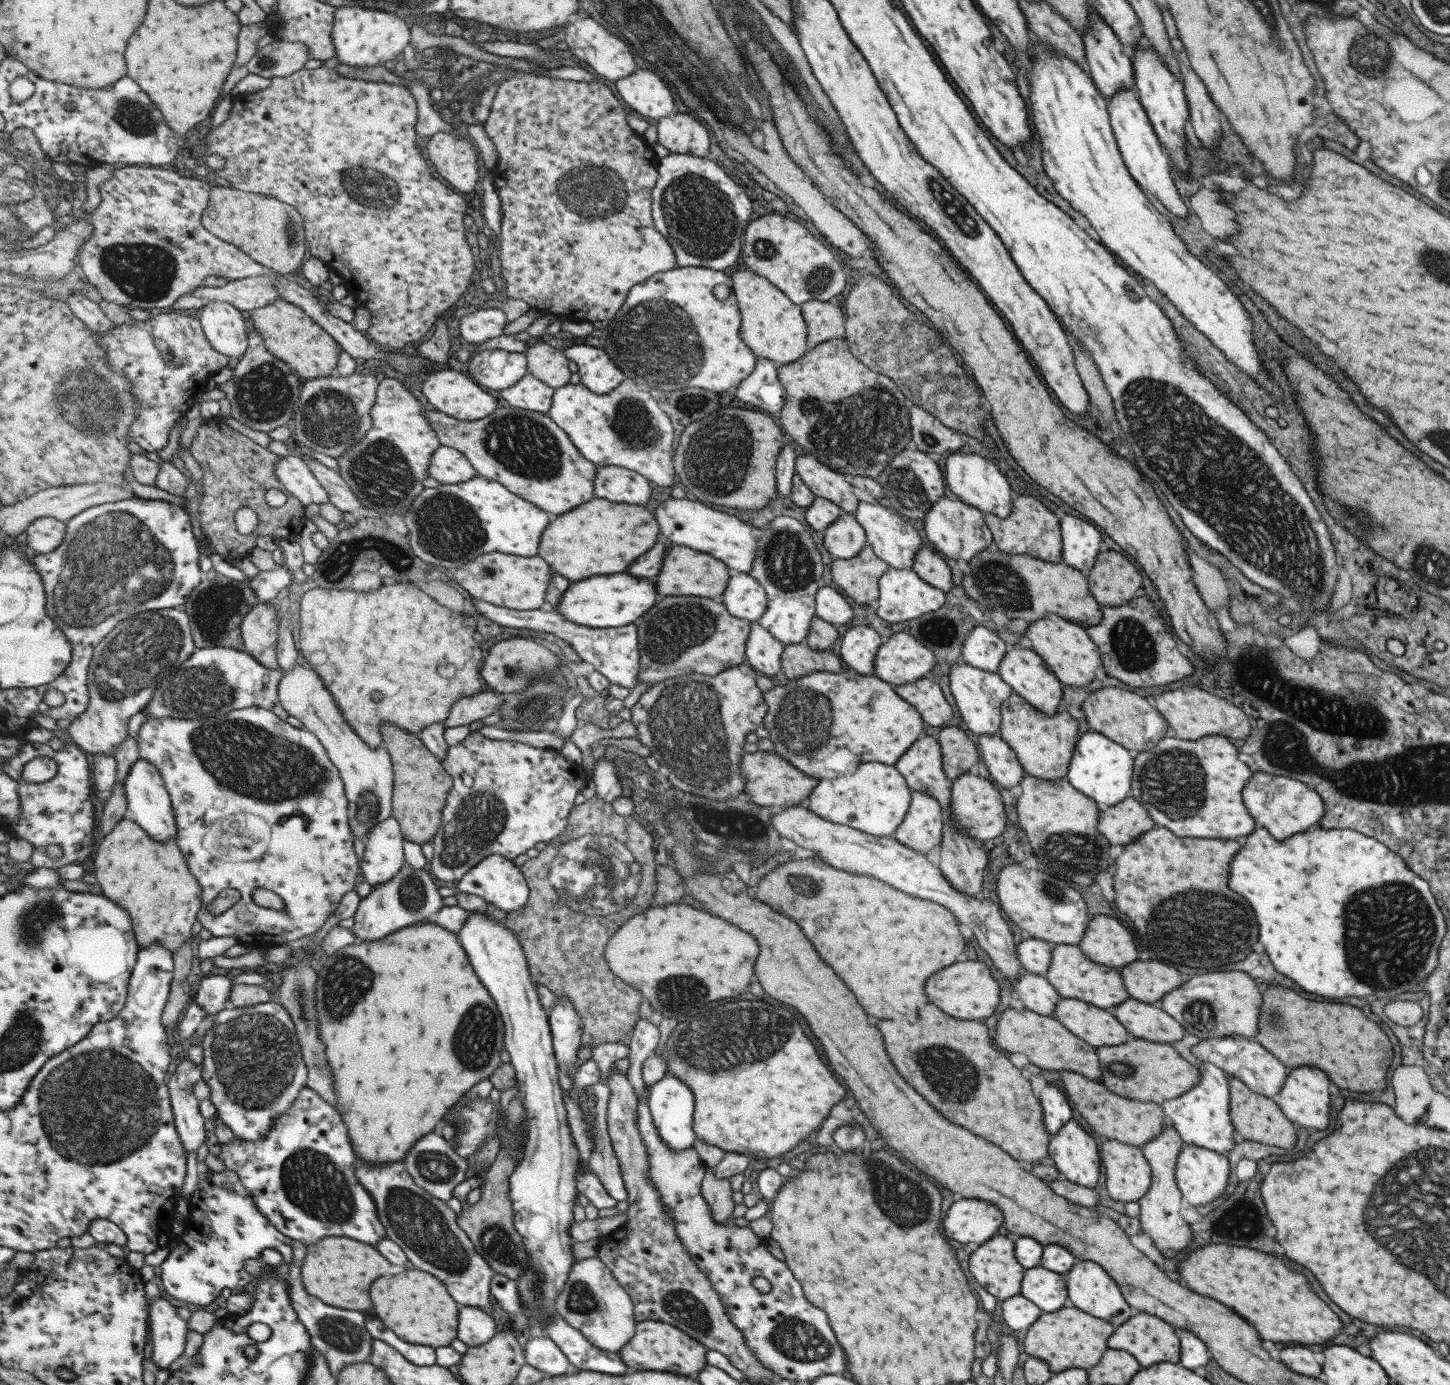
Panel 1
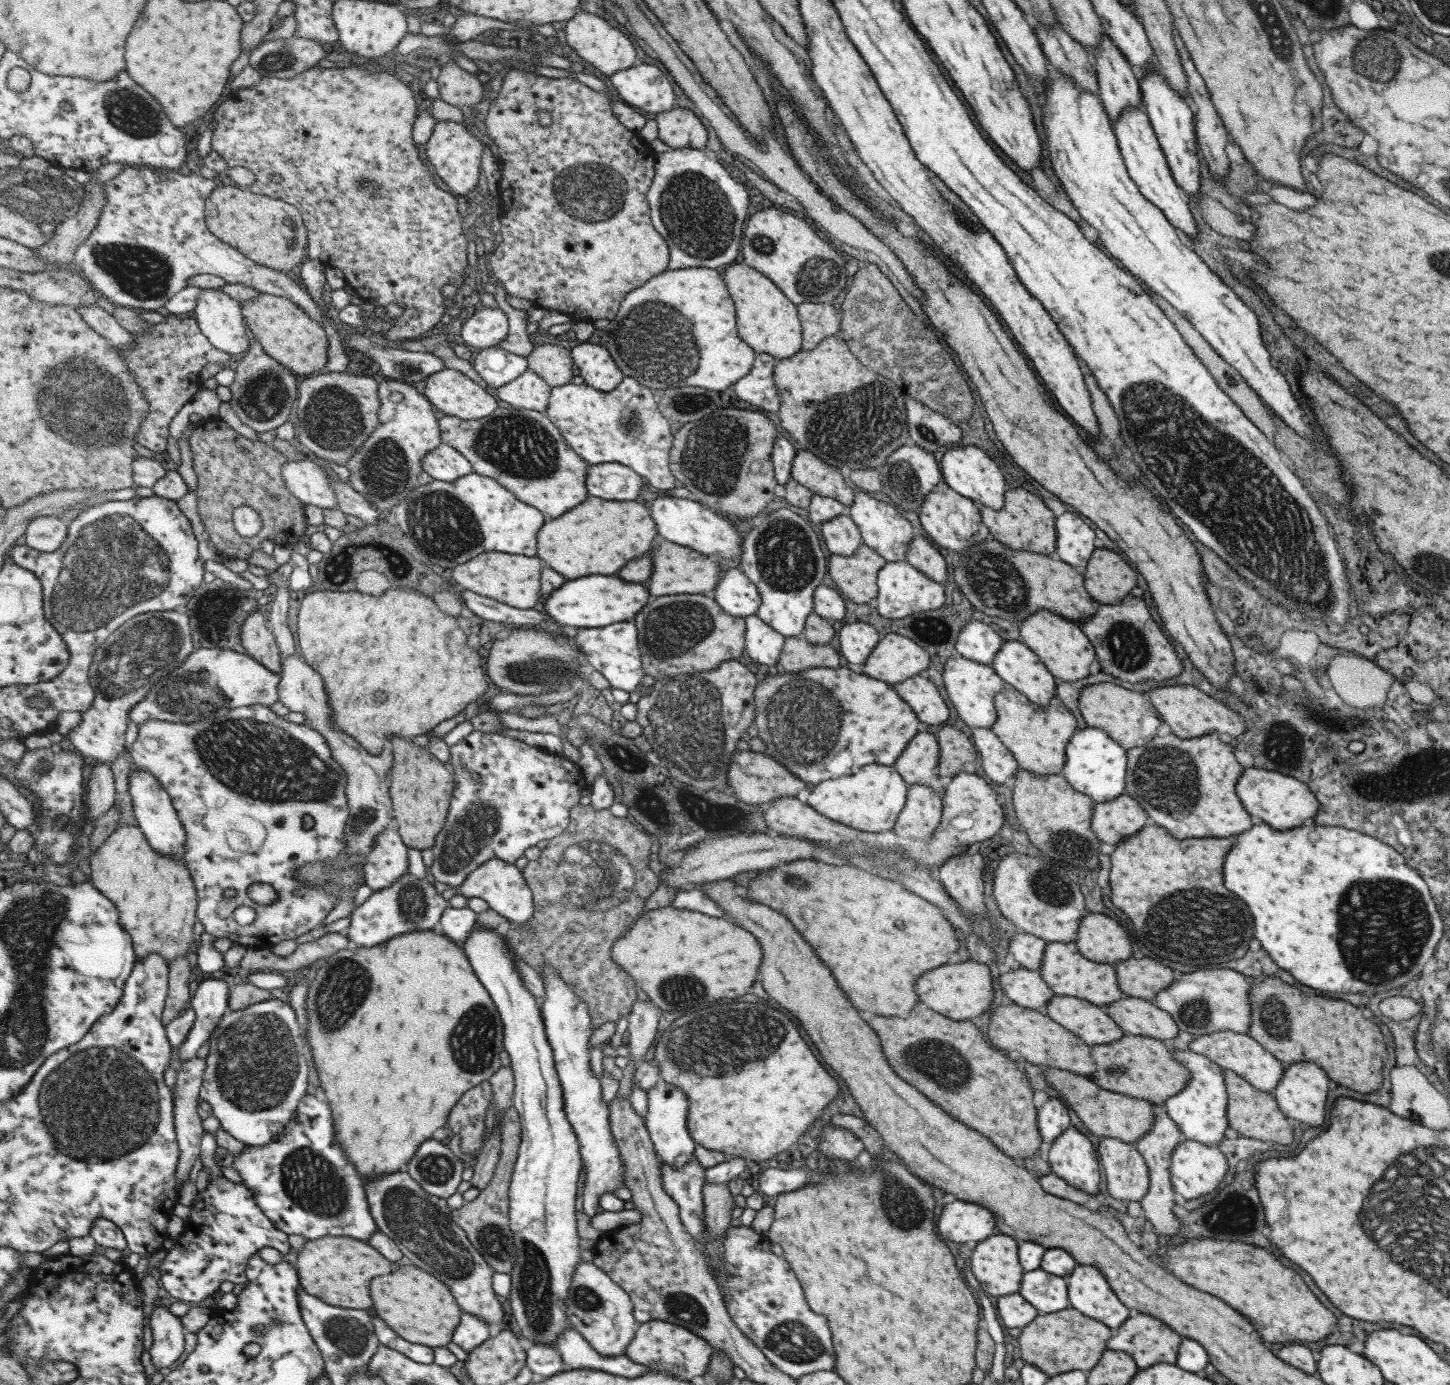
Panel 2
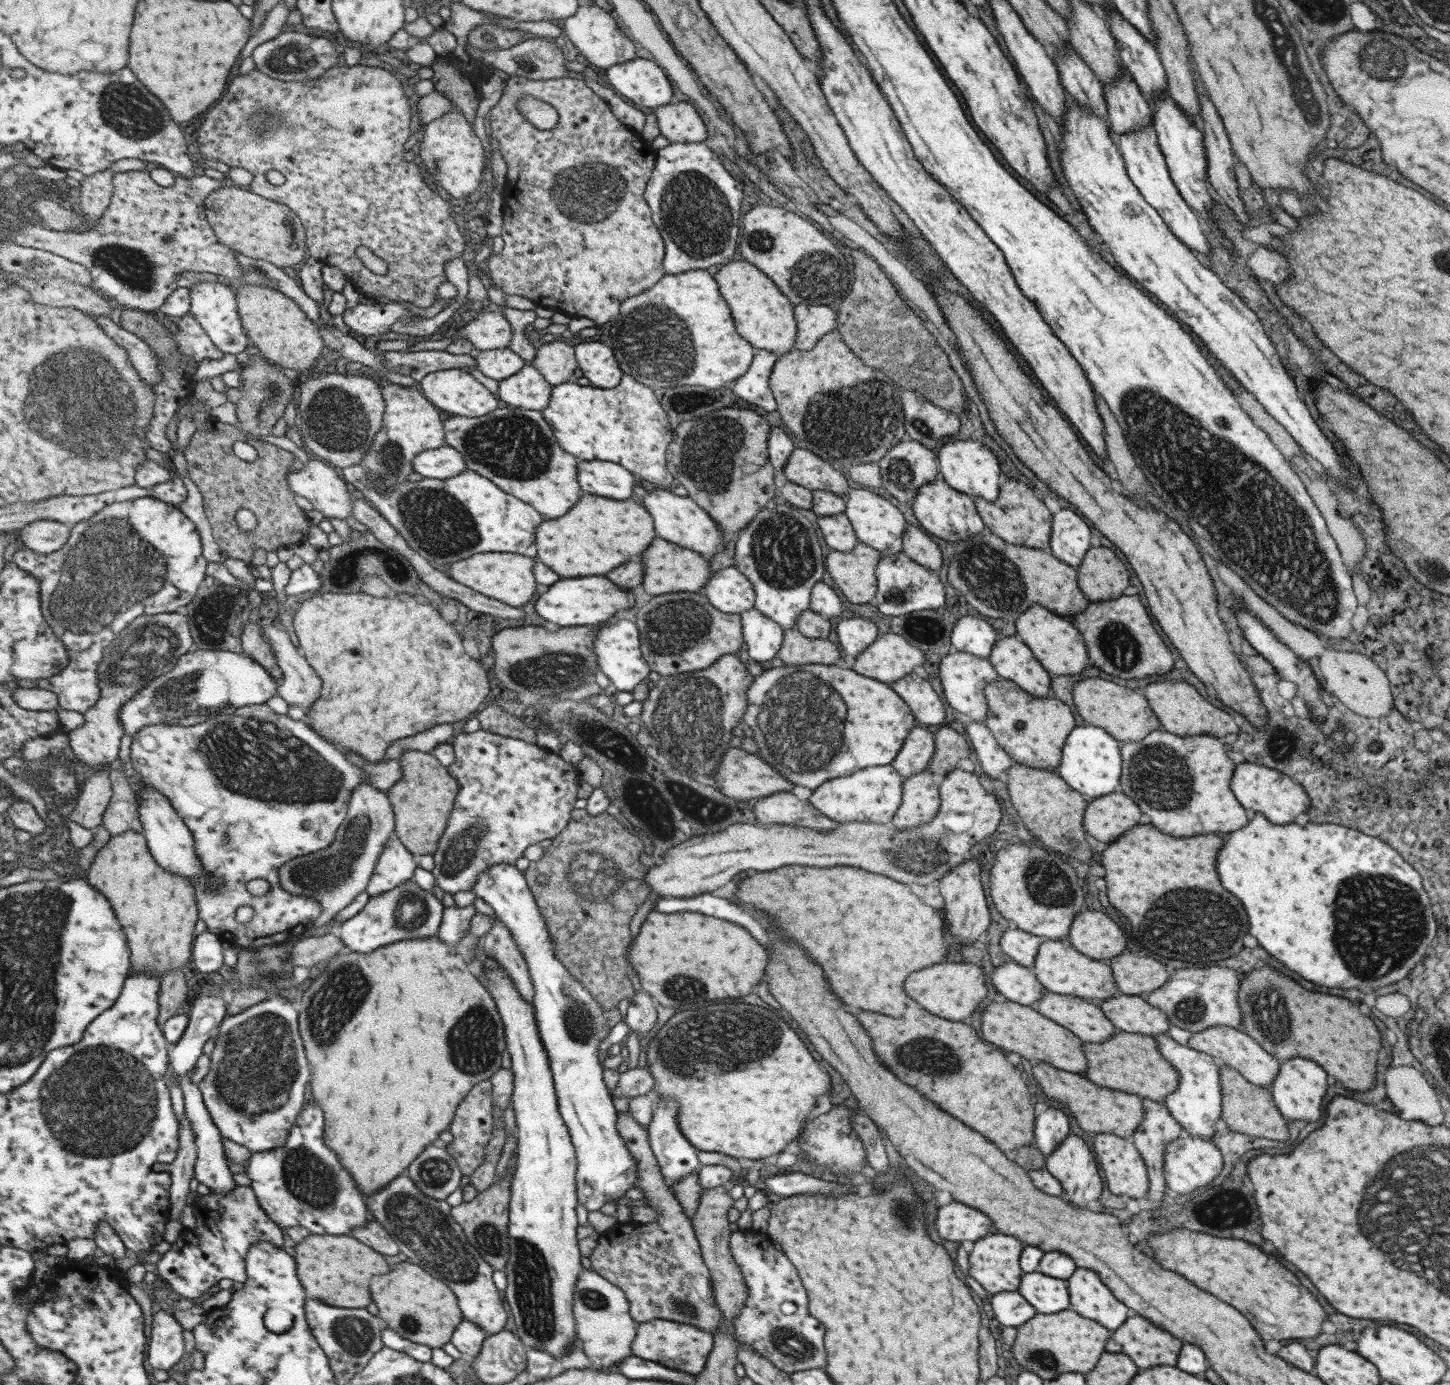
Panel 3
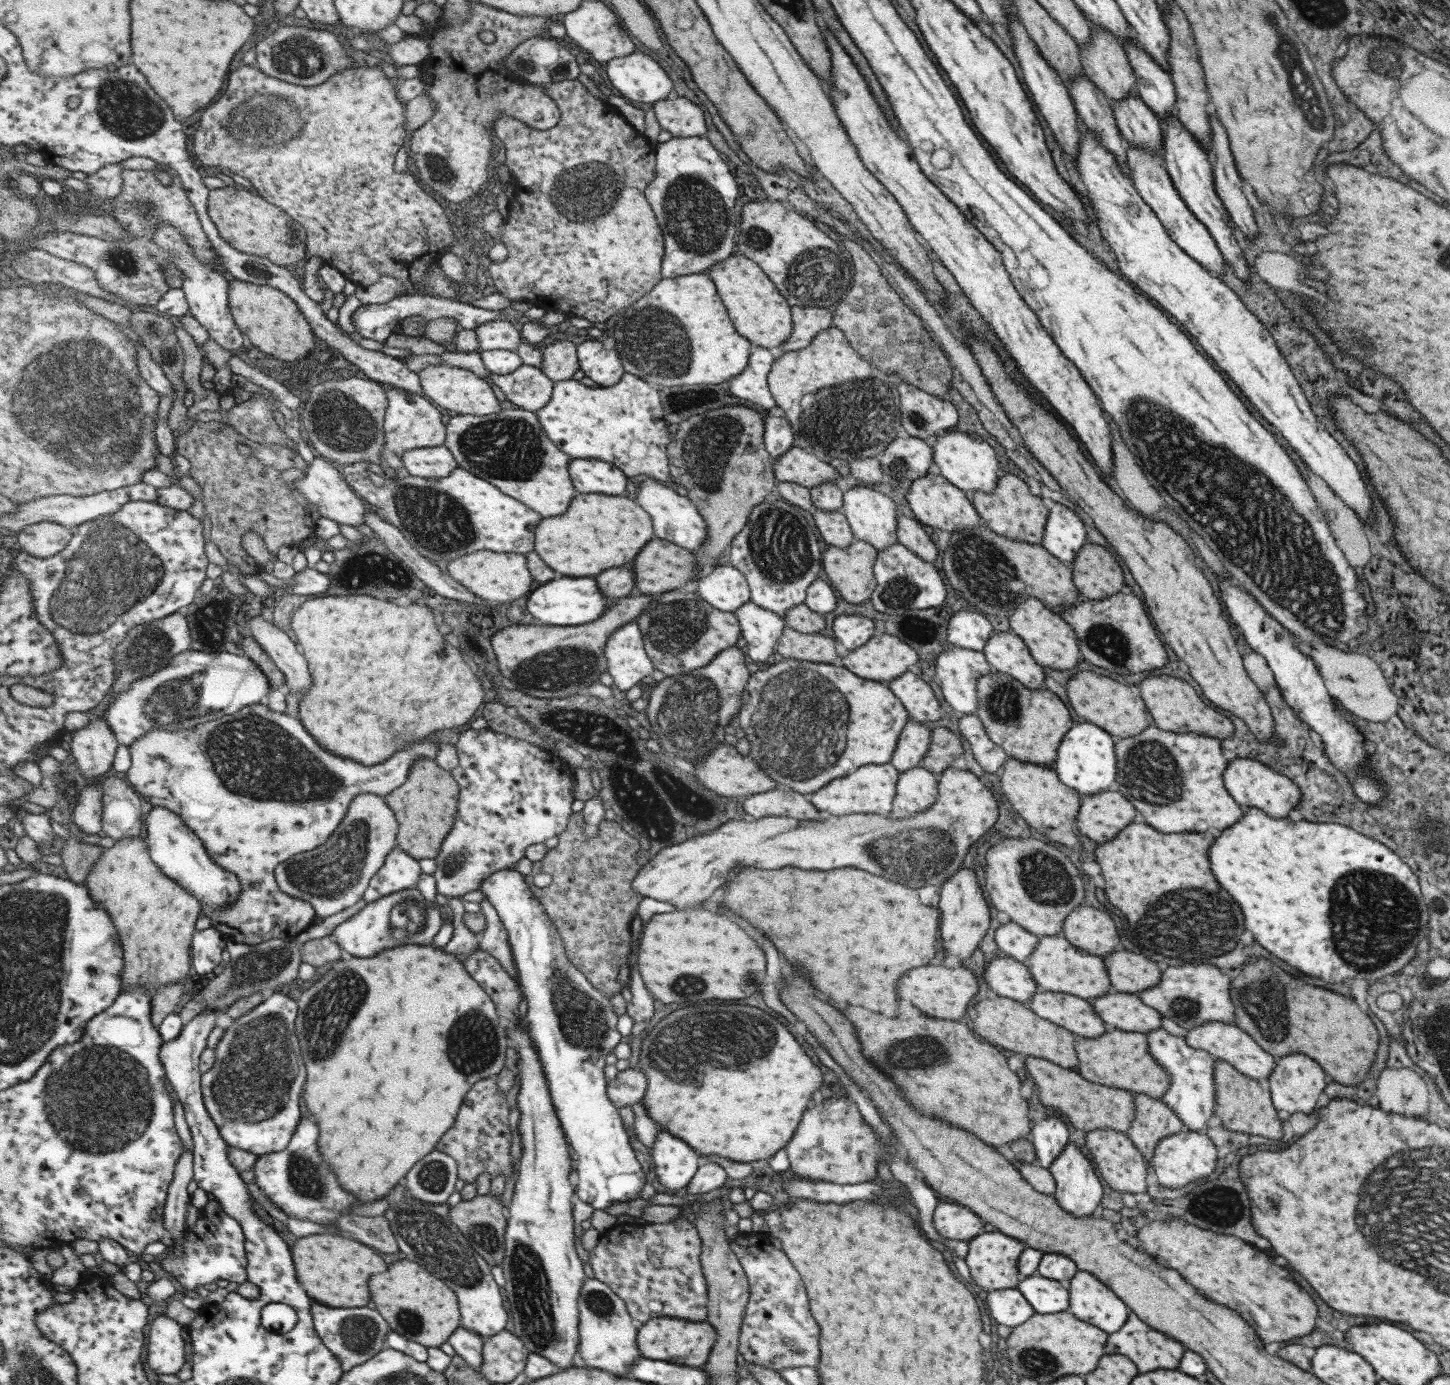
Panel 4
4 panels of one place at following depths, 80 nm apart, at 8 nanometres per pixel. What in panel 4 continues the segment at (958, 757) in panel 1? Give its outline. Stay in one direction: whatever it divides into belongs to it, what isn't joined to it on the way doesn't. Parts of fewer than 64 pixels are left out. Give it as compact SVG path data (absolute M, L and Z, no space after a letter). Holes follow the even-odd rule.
M935 727L930 731L928 751L923 755L919 766L939 774L960 754L963 754L963 748L959 738L946 727Z

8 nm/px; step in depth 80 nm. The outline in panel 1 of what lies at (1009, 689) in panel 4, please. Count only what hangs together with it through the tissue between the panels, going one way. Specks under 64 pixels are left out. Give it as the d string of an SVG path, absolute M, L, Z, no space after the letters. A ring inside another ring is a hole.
M1012 692L1000 704L1000 717L997 735L1016 754L1025 775L1045 780L1065 778L1079 735L1076 720L1070 714L1058 710L1053 716L1047 716Z

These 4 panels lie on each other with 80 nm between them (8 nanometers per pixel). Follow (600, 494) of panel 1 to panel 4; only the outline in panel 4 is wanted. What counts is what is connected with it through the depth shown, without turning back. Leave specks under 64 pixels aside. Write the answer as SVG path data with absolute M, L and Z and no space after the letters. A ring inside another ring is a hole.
M572 459L570 473L575 478L575 488L587 494L599 492L599 494L623 496L627 492L627 482L633 479L612 462L601 459Z

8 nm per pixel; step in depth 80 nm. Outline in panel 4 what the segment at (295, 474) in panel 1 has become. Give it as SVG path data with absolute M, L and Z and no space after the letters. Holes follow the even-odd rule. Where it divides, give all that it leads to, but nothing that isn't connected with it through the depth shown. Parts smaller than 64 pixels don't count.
M315 458L309 464L308 471L296 482L296 488L316 506L320 515L324 518L354 528L360 524L367 524L367 510L370 506L346 481L346 477L338 465L330 460Z

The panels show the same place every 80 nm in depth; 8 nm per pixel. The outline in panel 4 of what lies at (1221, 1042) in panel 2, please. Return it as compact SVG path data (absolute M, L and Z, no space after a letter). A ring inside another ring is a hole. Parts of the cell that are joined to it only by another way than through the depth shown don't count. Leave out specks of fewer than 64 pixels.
M1208 1021L1188 1030L1184 1040L1187 1046L1204 1050L1214 1060L1220 1059L1230 1063L1241 1074L1262 1083L1270 1076L1275 1066L1275 1058L1271 1054L1267 1054L1268 1052L1265 1052L1246 1032L1234 1025Z

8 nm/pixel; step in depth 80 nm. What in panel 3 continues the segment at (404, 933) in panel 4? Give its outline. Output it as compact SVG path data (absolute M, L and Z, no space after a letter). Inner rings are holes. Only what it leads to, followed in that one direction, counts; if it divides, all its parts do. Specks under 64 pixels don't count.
M411 879L389 892L370 897L354 917L343 922L337 934L347 948L370 953L397 941L437 936L445 910L443 902L431 890L425 890L415 879Z

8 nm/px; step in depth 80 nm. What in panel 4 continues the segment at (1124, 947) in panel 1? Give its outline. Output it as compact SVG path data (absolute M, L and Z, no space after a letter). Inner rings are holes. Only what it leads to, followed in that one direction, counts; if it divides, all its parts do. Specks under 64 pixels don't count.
M1077 906L1075 910L1071 910L1067 914L1063 919L1060 936L1065 937L1071 946L1085 951L1087 954L1093 954L1102 958L1120 947L1119 934L1117 934L1111 918L1105 912L1089 908L1089 906Z

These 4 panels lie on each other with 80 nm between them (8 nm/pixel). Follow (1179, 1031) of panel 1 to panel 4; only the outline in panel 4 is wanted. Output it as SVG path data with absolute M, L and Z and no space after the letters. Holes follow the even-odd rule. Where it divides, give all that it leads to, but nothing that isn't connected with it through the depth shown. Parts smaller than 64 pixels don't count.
M1114 991L1089 1003L1095 1014L1112 1029L1147 1033L1161 1025L1162 1015L1145 1006L1137 995Z

